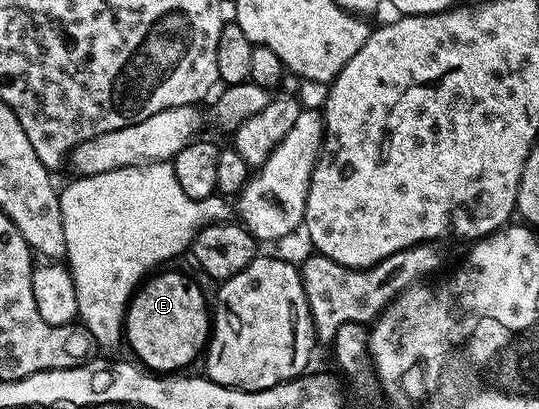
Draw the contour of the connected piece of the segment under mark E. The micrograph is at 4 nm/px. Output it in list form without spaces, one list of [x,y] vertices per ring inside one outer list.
[[[162,271],[144,279],[131,296],[125,320],[125,343],[131,346],[134,358],[144,368],[155,373],[179,373],[190,368],[187,366],[198,355],[200,358],[213,319],[209,314],[209,300],[197,289],[190,274]]]

